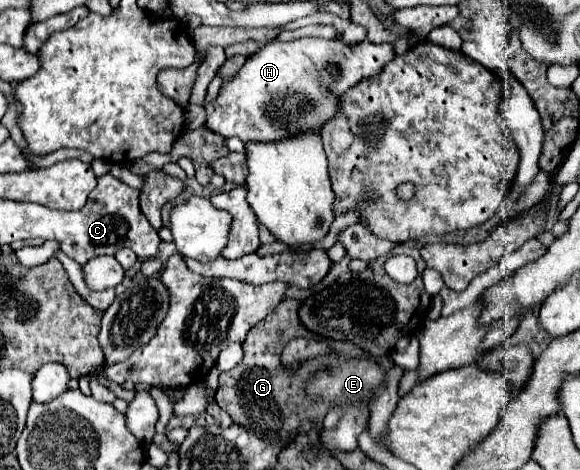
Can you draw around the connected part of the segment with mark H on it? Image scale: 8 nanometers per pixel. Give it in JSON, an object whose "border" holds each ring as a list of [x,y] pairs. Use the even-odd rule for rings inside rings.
{"border":[[[297,38],[289,42],[271,42],[265,44],[257,54],[249,56],[239,74],[221,86],[219,96],[207,110],[207,126],[223,136],[237,136],[245,144],[247,142],[277,142],[285,138],[293,138],[305,132],[319,132],[319,128],[331,120],[339,112],[337,100],[343,96],[347,88],[375,76],[387,62],[395,58],[393,44],[373,44],[369,40],[357,44],[345,44],[339,38]],[[329,68],[335,68],[337,74],[329,74]]]}

